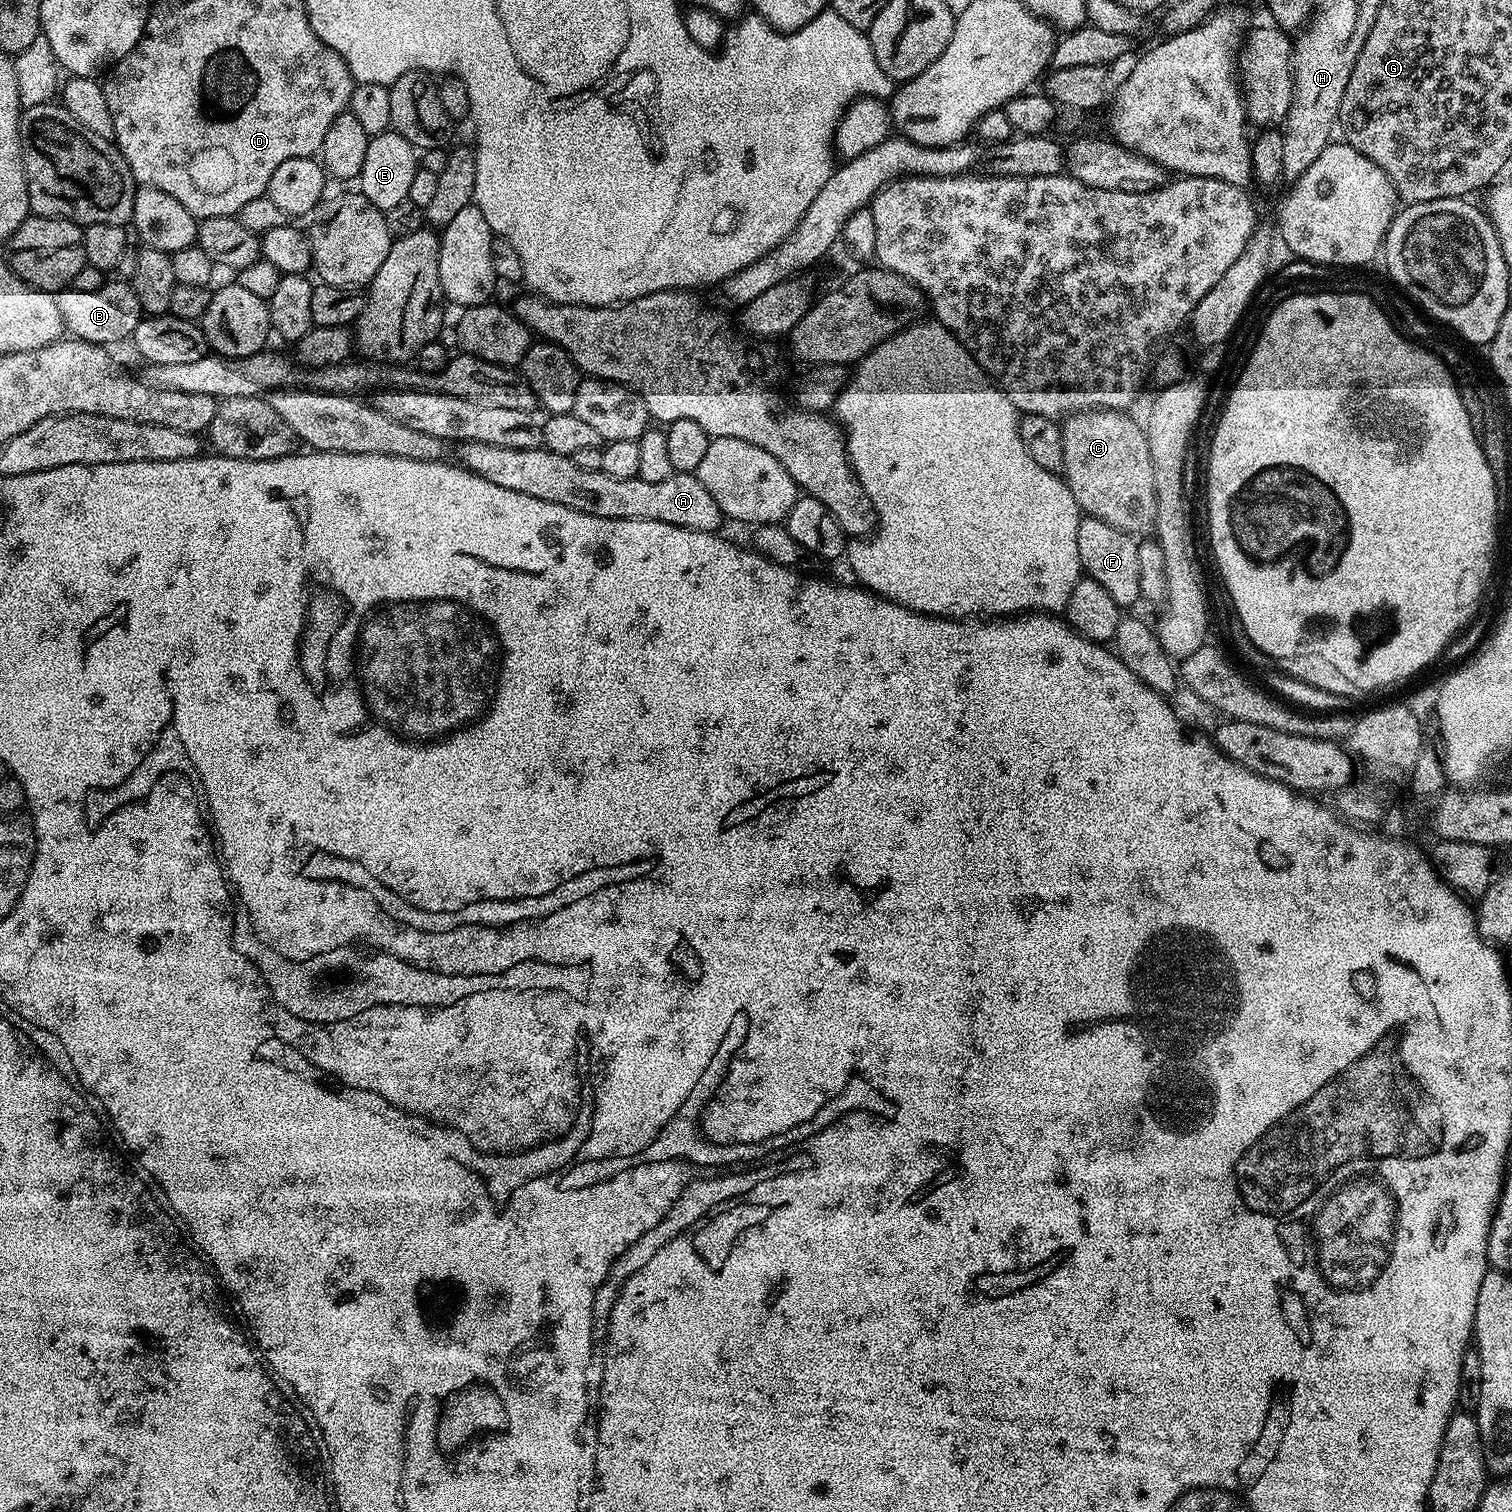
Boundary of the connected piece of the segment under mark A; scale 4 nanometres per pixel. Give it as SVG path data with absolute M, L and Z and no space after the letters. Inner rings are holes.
M466 442L456 444L454 450L459 467L486 478L486 482L494 482L494 486L518 490L518 494L530 494L530 498L542 498L542 502L570 506L586 514L619 520L670 522L670 526L699 532L716 532L722 521L718 502L710 498L710 490L702 486L695 474L678 472L666 478L666 482L642 482L639 478L623 480L610 478L601 471L582 470L570 456L554 454L542 446L510 450L506 446L489 446L486 442Z

